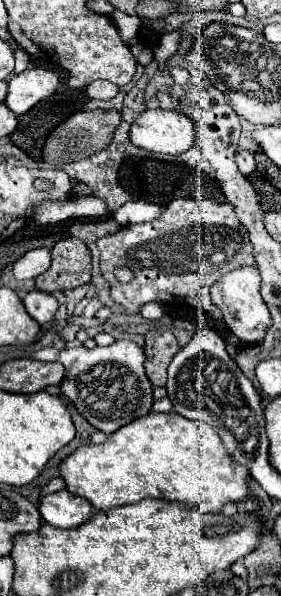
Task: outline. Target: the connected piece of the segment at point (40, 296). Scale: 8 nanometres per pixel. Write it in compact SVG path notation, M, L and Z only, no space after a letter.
M33 290L25 296L25 308L27 312L39 322L39 324L47 324L53 320L59 304L55 300L55 296L47 294L47 292L41 292L41 290Z

